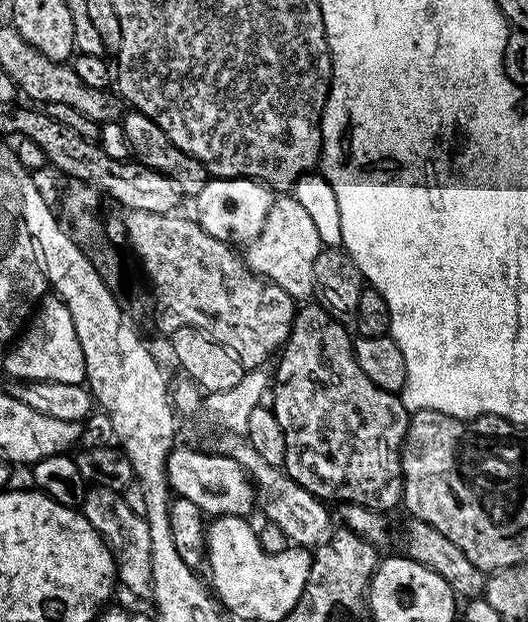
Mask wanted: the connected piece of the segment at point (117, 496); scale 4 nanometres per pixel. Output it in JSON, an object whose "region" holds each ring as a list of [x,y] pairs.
{"region":[[[92,487],[87,490],[82,504],[84,518],[98,531],[116,564],[119,584],[124,584],[136,597],[151,598],[152,572],[150,571],[150,527],[144,516],[135,514],[127,506],[123,492],[115,489]]]}

